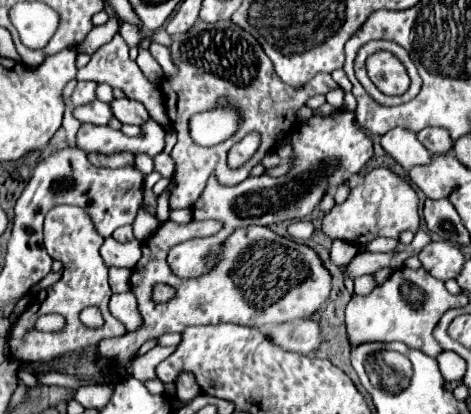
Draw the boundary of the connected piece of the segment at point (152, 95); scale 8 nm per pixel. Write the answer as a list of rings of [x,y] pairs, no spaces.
[[[116,34],[108,44],[104,44],[102,48],[98,48],[98,50],[92,54],[90,62],[88,62],[84,68],[78,70],[78,76],[76,76],[76,78],[78,78],[78,80],[94,80],[94,82],[100,82],[100,84],[106,82],[106,84],[110,84],[112,88],[124,90],[124,94],[126,94],[128,98],[142,102],[144,108],[148,110],[148,114],[150,114],[162,128],[168,128],[168,126],[170,126],[170,120],[168,120],[166,108],[164,108],[164,98],[162,98],[162,92],[160,92],[158,84],[148,82],[148,80],[144,78],[144,74],[140,72],[138,64],[128,58],[128,46],[126,46],[126,42],[122,40],[120,34]]]

